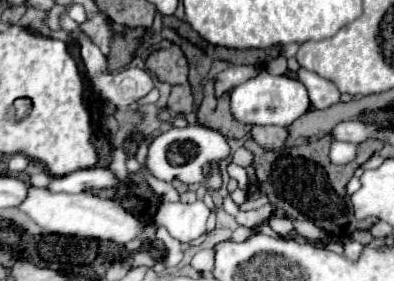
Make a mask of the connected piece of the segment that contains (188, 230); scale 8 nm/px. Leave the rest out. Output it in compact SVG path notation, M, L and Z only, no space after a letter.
M196 200L194 204L164 202L158 208L156 220L160 226L164 226L170 232L172 238L186 244L200 238L206 232L208 216L210 210L202 200Z

